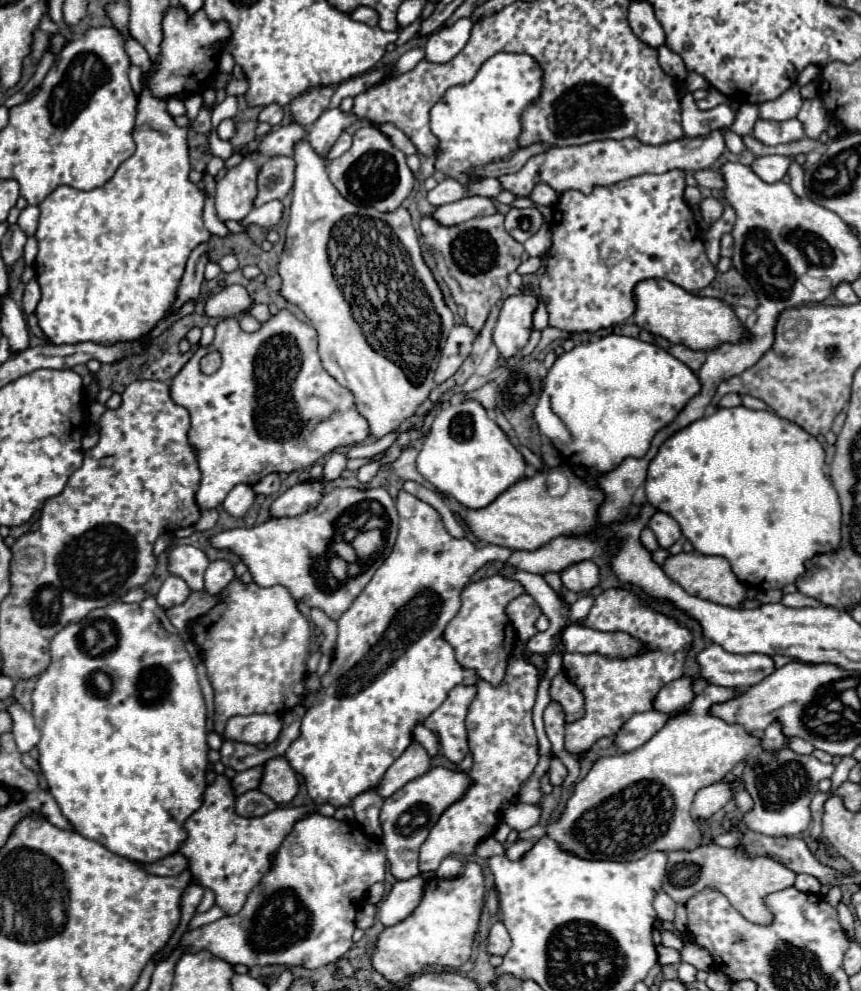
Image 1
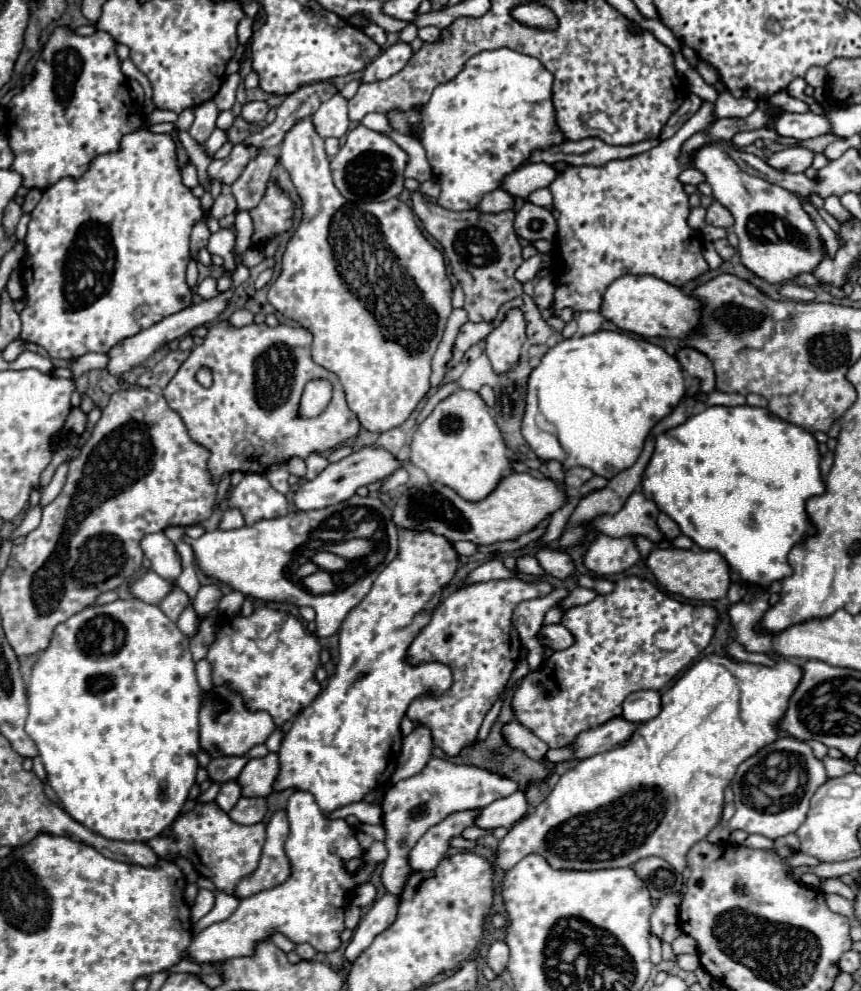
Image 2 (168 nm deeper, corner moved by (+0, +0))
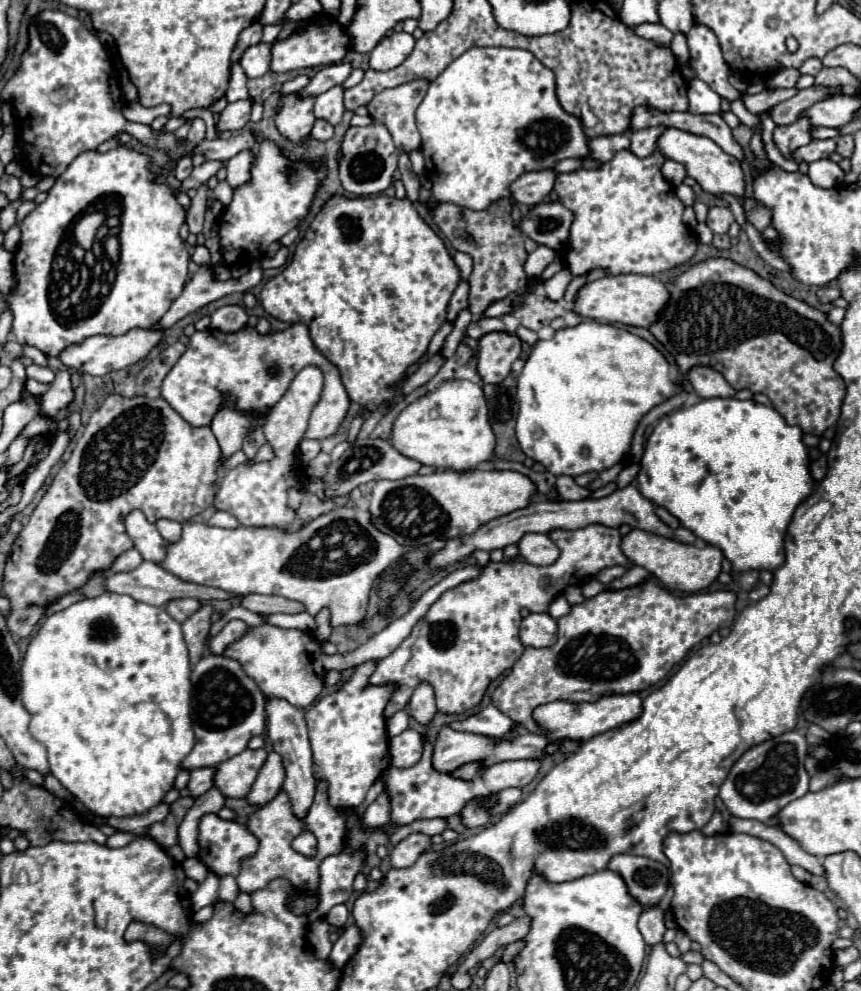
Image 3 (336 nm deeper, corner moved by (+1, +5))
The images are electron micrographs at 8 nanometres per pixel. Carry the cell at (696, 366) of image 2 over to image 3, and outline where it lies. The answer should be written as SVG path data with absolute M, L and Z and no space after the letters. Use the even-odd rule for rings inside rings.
M696 366L694 370L690 370L688 380L700 398L728 398L736 394L736 390L726 382L722 374L706 366Z

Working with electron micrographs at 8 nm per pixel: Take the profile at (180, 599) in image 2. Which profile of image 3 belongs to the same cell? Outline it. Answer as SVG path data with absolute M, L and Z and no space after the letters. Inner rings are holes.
M178 598L178 600L172 600L166 604L166 612L180 624L184 620L188 620L198 608L200 608L200 602L194 598Z

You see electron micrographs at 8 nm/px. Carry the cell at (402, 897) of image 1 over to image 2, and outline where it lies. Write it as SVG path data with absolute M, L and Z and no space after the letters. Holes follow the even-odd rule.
M385 893L381 899L377 899L373 903L373 907L369 909L369 913L361 919L359 927L355 929L355 935L351 939L351 943L345 949L345 957L349 961L355 961L361 951L365 951L371 941L375 939L375 935L379 935L381 931L385 931L387 927L391 927L391 923L397 917L397 909L399 909L399 897Z

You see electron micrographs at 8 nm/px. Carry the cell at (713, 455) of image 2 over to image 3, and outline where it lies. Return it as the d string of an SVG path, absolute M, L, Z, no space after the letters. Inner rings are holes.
M706 398L696 402L694 406L684 406L680 410L674 410L672 414L662 416L646 440L646 448L640 460L640 472L636 480L638 480L638 490L644 498L648 498L652 504L666 508L670 514L674 514L682 522L684 528L692 530L704 542L720 548L722 554L732 562L736 572L746 572L748 568L776 570L784 562L784 534L794 514L794 508L814 490L814 480L810 478L810 472L808 472L808 452L806 452L806 446L802 444L802 430L798 426L784 424L784 418L772 406L764 406L754 400L736 400L736 398Z

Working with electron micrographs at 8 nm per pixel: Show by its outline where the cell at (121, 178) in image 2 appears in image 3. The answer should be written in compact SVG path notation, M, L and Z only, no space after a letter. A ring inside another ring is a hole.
M118 146L106 154L98 154L94 150L84 152L68 166L62 176L58 176L56 184L48 192L46 202L38 204L38 208L24 218L20 224L22 240L14 252L16 286L8 294L8 304L14 314L12 332L16 342L22 346L34 346L48 356L56 356L58 350L64 350L74 342L82 342L88 336L122 336L132 328L150 328L154 322L158 322L158 318L162 318L174 298L182 294L190 254L178 234L178 228L186 220L186 212L176 202L170 186L158 186L150 182L150 174L154 174L154 168L150 166L148 156L138 154L126 146ZM94 204L100 212L116 212L120 218L120 260L116 264L116 278L112 284L98 284L92 280L90 284L74 286L72 278L76 268L68 252L68 230L74 218Z

